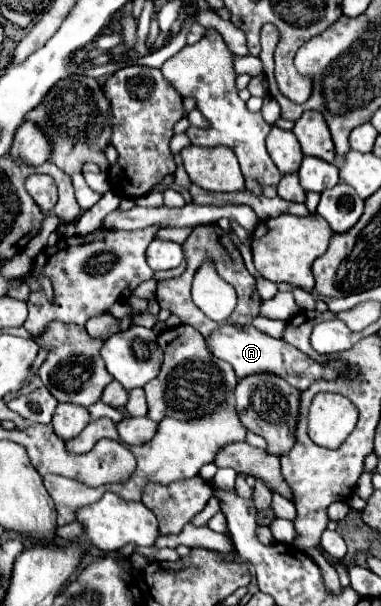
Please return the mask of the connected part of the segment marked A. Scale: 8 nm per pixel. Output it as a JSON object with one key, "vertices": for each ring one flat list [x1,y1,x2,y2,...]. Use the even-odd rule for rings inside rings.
{"vertices":[[224,326,220,328,218,332,214,332,208,340,206,340,210,352,214,356,220,356,222,360,230,362,236,376,242,380,246,376,252,376,252,374,274,374,274,376,280,376,284,378,290,386,298,388,298,390,306,390,310,388,316,380,336,380,338,376,344,376,344,378,358,378,360,372,350,368,350,364,346,364,344,360,330,360,330,362,316,362,312,360,310,356,306,356,304,352,300,352,298,348,290,346,286,340,276,340,264,332,258,332,254,328,236,328,236,326]]}

